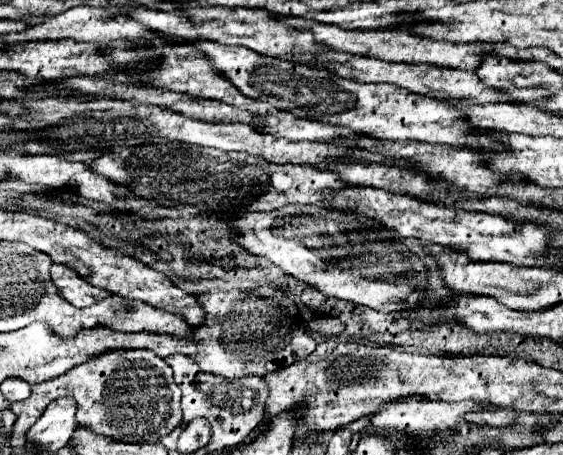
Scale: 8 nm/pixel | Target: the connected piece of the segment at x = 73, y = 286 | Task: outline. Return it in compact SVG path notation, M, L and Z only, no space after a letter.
M52 265L52 279L64 299L76 307L89 307L112 294L90 285L67 265Z

